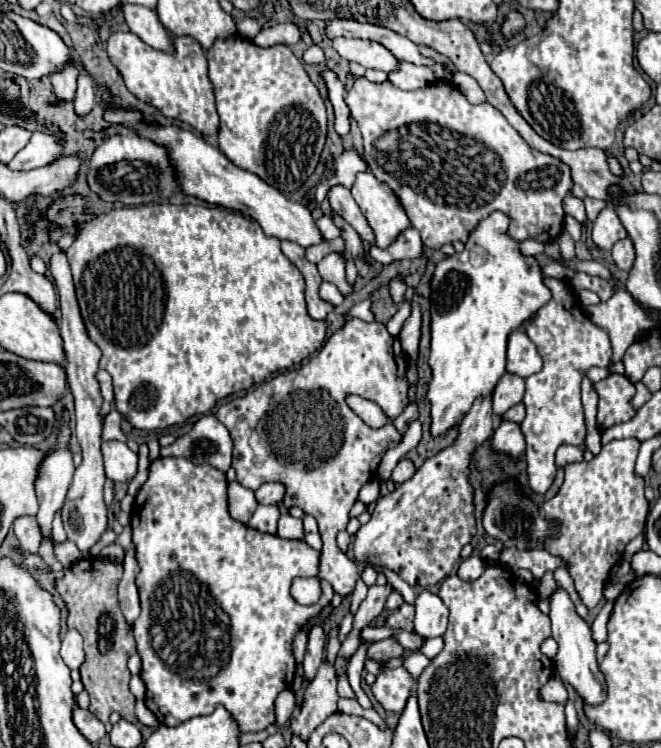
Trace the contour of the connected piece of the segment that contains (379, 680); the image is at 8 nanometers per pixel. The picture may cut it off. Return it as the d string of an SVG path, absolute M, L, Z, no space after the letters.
M398 667L380 673L376 677L376 683L372 685L372 693L386 711L400 715L404 711L412 687L414 687L414 679L410 677L410 673L404 667Z

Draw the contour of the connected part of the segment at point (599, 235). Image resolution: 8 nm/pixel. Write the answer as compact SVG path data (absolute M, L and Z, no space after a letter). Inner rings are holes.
M604 207L598 215L598 219L594 221L592 241L600 249L612 249L614 243L618 243L620 239L626 239L626 237L628 237L628 233L626 233L618 213L614 211L614 207Z

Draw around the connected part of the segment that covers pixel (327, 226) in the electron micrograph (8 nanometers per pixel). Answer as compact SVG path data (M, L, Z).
M322 215L318 219L318 229L322 231L324 239L336 239L336 237L340 237L340 229L336 227L336 223L332 221L330 215Z

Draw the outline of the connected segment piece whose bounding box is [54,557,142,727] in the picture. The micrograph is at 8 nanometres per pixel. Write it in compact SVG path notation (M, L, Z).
M88 557L76 561L64 571L64 577L54 581L54 589L60 593L68 607L68 629L76 629L84 637L86 661L80 667L82 683L90 695L90 713L108 725L112 711L118 711L126 721L142 725L134 715L134 695L128 691L130 671L126 661L136 653L136 643L132 637L132 627L126 623L120 603L118 603L118 583L122 579L122 565L110 563L98 557Z

